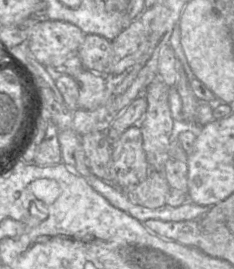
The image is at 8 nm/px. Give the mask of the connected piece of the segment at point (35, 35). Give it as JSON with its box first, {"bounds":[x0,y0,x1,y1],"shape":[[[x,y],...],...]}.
{"bounds":[26,19,85,67],"shape":[[[43,19],[32,29],[26,44],[41,64],[54,67],[77,55],[84,39],[85,34],[72,23]]]}

